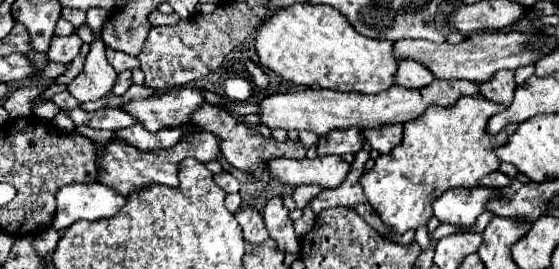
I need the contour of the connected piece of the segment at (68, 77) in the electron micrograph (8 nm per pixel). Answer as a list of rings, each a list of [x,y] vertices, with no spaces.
[[[83,45],[83,49],[81,49],[81,53],[69,63],[69,67],[67,67],[67,71],[59,77],[59,81],[55,81],[55,83],[63,83],[63,85],[69,85],[79,73],[81,73],[81,69],[83,69],[83,63],[85,63],[85,57],[87,57],[87,53],[89,53],[89,45]]]

